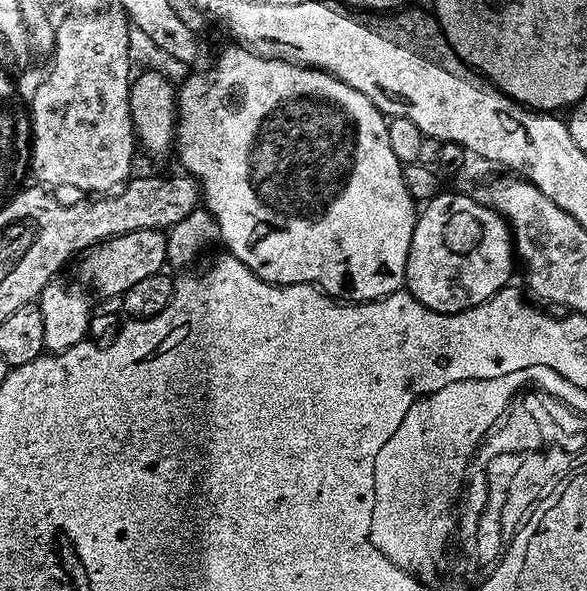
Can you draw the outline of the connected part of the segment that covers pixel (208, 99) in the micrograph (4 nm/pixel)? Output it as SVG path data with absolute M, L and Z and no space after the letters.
M229 43L229 46L222 51L214 63L213 69L206 68L204 71L193 71L189 78L186 79L175 93L175 153L177 149L177 157L181 160L181 165L186 174L192 177L199 186L200 196L203 198L203 205L209 208L211 216L217 220L217 229L221 232L221 237L225 240L225 245L232 256L238 257L251 272L259 279L263 279L272 285L315 285L322 293L329 294L330 297L336 297L346 303L356 303L358 301L378 301L381 297L390 297L393 293L398 292L405 283L405 268L407 267L407 255L411 247L411 235L413 228L419 216L418 206L415 204L413 196L407 191L407 183L405 182L405 171L399 159L395 159L395 151L391 151L391 142L387 139L387 131L389 130L389 121L385 114L380 113L375 107L375 103L371 103L371 99L367 99L367 95L363 95L363 91L355 91L355 87L351 87L347 83L343 83L335 75L324 73L322 69L310 69L308 65L296 65L290 61L283 61L279 57L260 57L258 53L253 53L250 49L242 47L237 43Z

